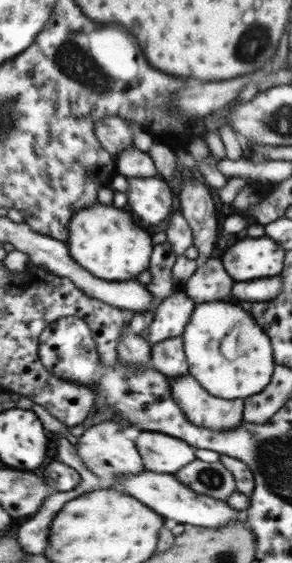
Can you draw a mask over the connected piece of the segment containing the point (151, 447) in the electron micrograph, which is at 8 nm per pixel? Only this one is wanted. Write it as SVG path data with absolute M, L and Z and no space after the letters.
M143 431L136 440L137 445L140 446L141 455L145 458L145 467L147 471L175 474L177 470L181 470L197 459L193 446L189 446L183 440L169 436L163 432Z

